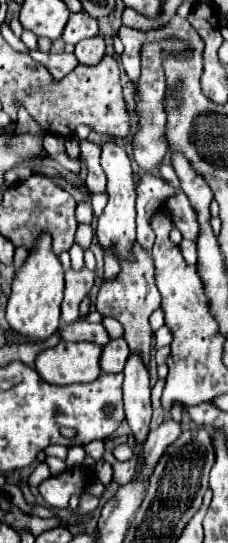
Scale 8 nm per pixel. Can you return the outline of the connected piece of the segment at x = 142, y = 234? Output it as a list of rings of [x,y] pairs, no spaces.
[[[145,174],[137,180],[137,238],[143,248],[153,246],[153,230],[149,226],[149,216],[173,194],[173,188],[159,176]]]

